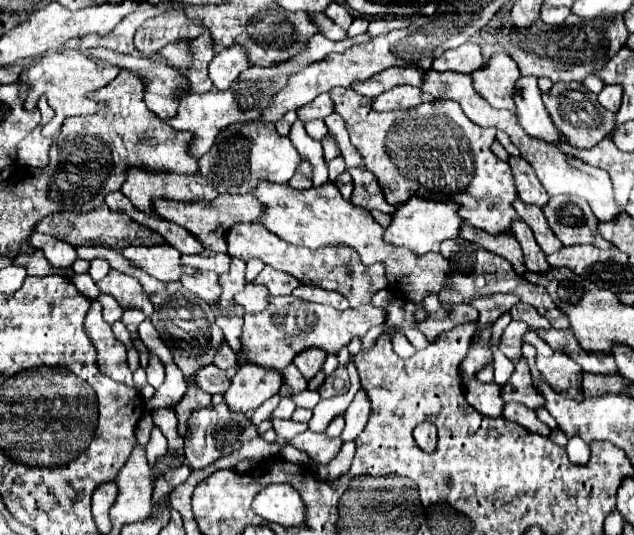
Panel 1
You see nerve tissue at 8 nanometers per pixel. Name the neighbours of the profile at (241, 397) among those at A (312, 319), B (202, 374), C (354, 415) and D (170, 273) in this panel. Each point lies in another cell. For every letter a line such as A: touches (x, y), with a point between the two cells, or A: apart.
A: touches (261, 365)
B: touches (229, 385)
C: apart
D: apart

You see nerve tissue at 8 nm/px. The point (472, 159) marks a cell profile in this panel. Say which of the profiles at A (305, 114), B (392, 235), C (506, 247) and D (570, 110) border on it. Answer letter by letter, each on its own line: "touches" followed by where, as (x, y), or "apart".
A: touches (332, 102)
B: touches (455, 202)
C: touches (485, 230)
D: apart

